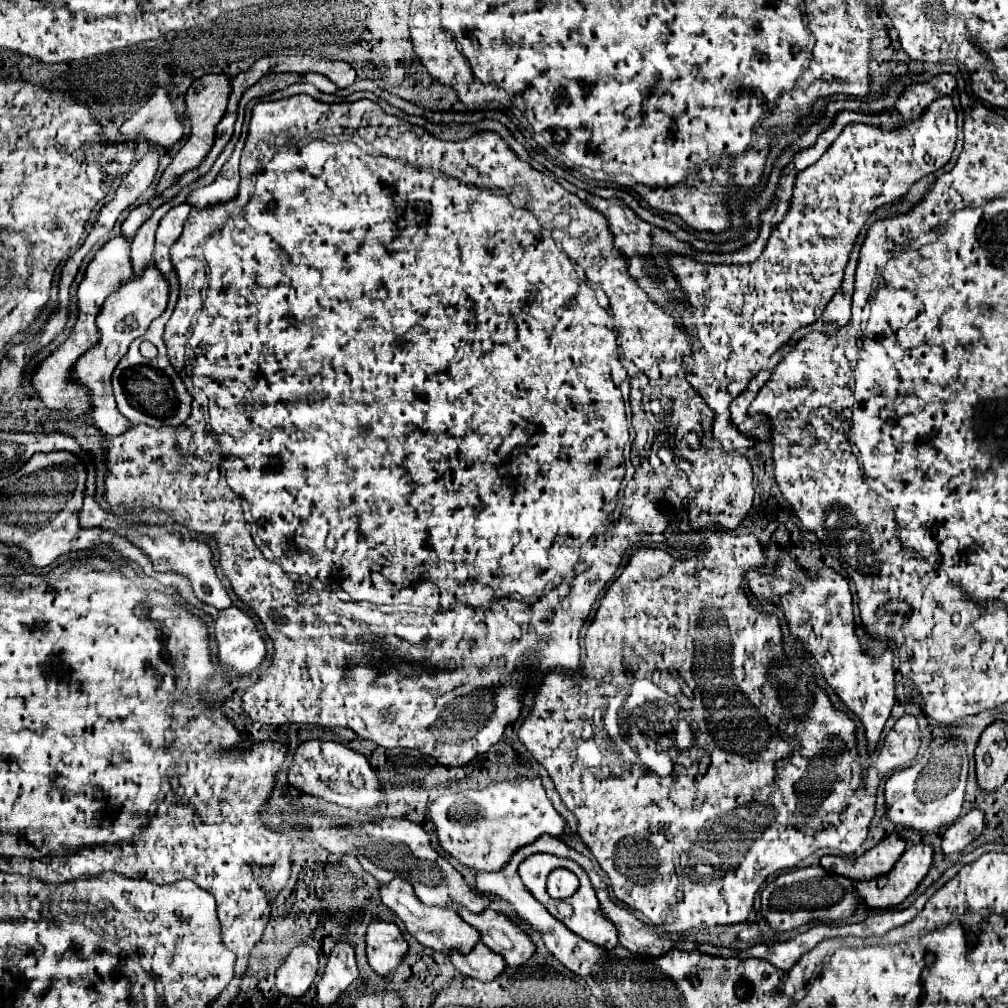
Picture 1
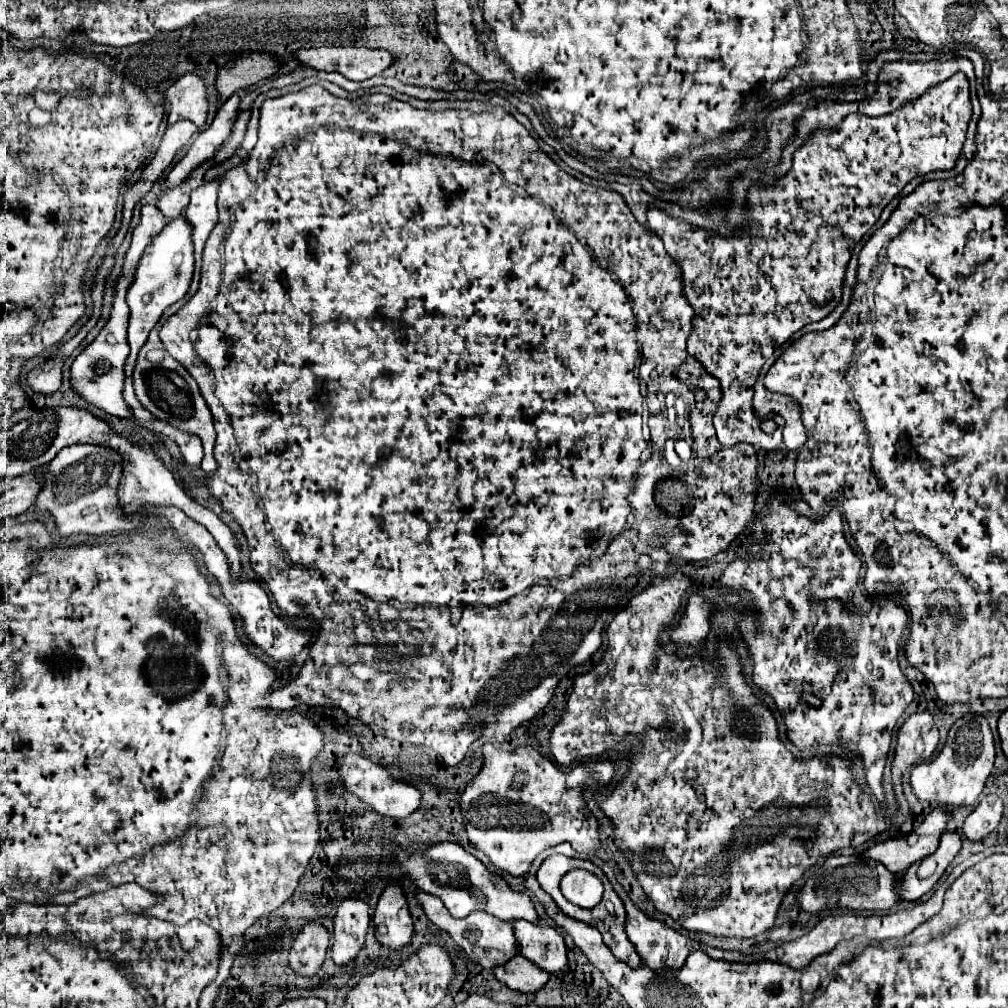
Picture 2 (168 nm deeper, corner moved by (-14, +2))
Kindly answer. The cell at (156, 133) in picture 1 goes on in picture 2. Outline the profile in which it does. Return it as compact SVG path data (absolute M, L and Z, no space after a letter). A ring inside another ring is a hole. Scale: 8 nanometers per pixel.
M185 73L179 77L167 91L167 101L171 103L169 109L169 123L179 119L189 119L197 127L205 125L207 121L207 85L195 73Z

